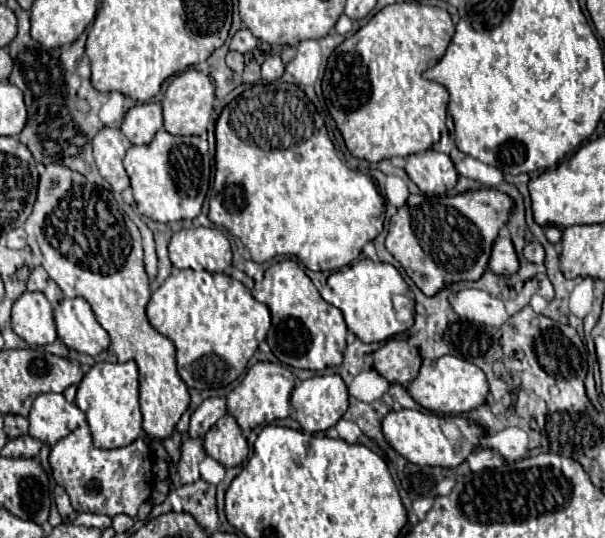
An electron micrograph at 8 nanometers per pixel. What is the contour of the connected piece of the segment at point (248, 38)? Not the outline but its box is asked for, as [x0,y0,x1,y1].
[230,28,258,52]

